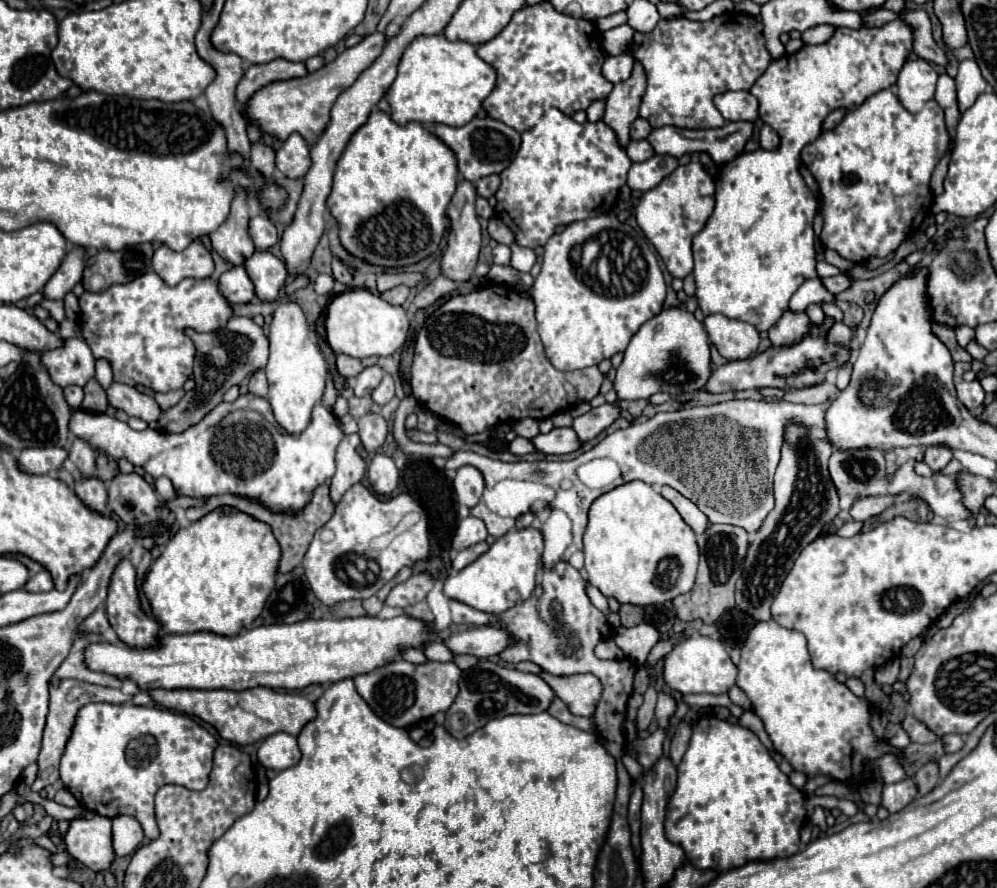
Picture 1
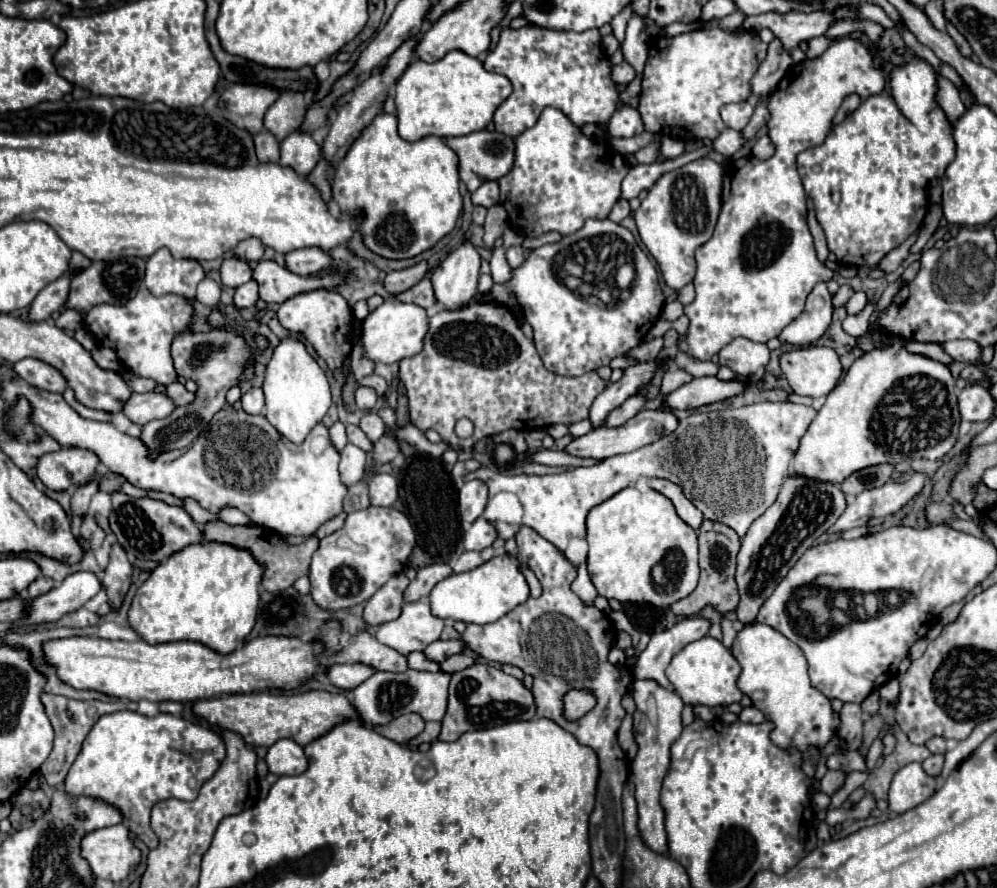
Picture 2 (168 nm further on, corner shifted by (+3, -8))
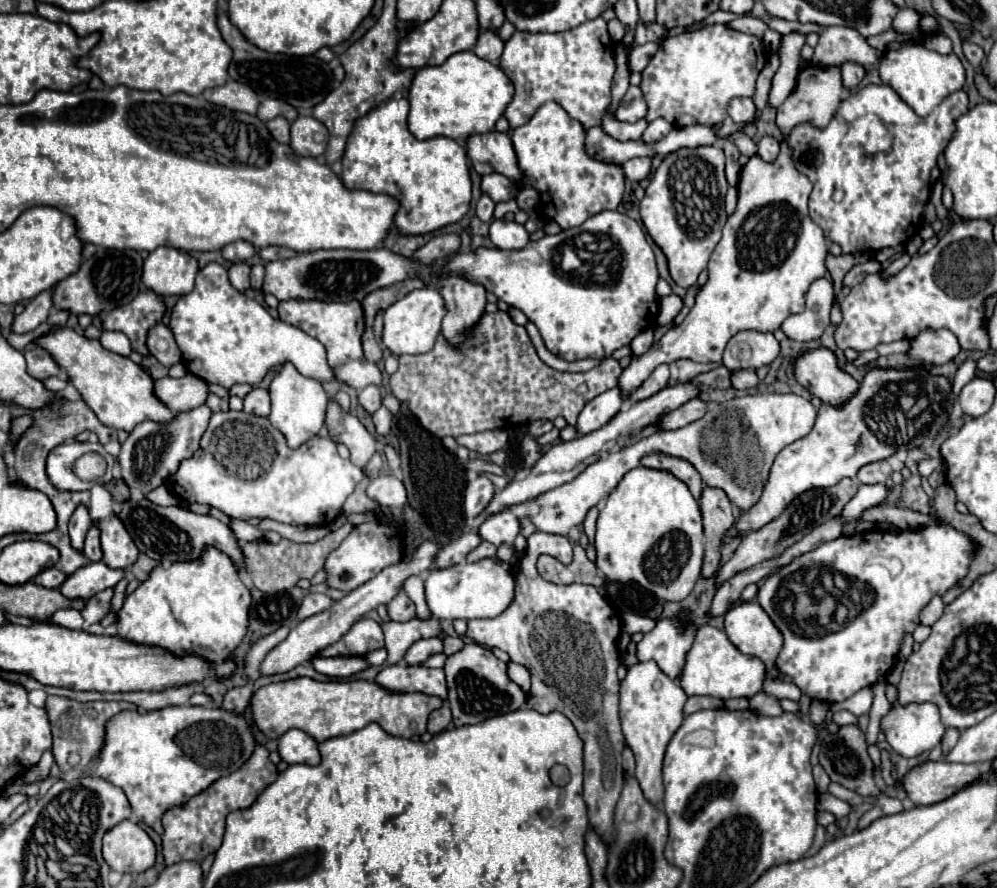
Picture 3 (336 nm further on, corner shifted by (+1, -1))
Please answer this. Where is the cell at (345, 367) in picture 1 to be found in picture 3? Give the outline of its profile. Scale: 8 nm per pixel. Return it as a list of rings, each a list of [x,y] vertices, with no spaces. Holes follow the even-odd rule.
[[[365,327],[362,335],[362,347],[364,347],[364,357],[372,363],[378,363],[382,359],[382,347],[376,343],[371,327]]]

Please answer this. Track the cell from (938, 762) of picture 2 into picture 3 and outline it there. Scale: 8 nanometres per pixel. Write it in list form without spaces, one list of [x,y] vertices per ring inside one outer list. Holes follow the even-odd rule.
[[[948,729],[942,739],[942,753],[948,755],[952,751],[952,747],[956,745],[956,741],[958,741],[958,729]]]

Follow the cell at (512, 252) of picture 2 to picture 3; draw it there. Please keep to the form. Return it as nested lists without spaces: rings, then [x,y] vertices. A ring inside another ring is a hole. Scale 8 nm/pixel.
[[[496,219],[492,225],[490,225],[490,241],[498,247],[498,249],[504,249],[504,251],[512,251],[512,249],[522,249],[528,245],[528,233],[522,225],[510,221],[502,221],[502,219]]]

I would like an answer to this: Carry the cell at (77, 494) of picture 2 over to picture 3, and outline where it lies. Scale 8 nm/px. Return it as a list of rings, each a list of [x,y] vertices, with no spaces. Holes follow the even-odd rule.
[[[78,505],[72,519],[70,519],[70,525],[68,525],[68,531],[70,531],[70,539],[72,539],[72,545],[76,549],[82,551],[82,543],[84,543],[84,537],[86,537],[86,531],[88,527],[92,525],[92,519],[90,519],[90,513],[84,505]]]

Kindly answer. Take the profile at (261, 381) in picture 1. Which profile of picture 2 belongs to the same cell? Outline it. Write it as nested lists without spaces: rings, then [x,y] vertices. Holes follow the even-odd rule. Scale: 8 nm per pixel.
[[[252,388],[242,394],[242,410],[246,414],[262,414],[264,412],[264,392],[260,388]]]

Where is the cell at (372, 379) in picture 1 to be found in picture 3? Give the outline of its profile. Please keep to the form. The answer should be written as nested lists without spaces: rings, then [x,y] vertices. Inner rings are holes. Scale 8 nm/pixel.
[[[368,385],[364,387],[360,393],[358,393],[358,403],[368,411],[376,411],[376,407],[382,405],[382,395],[380,395],[380,389],[376,385]]]

